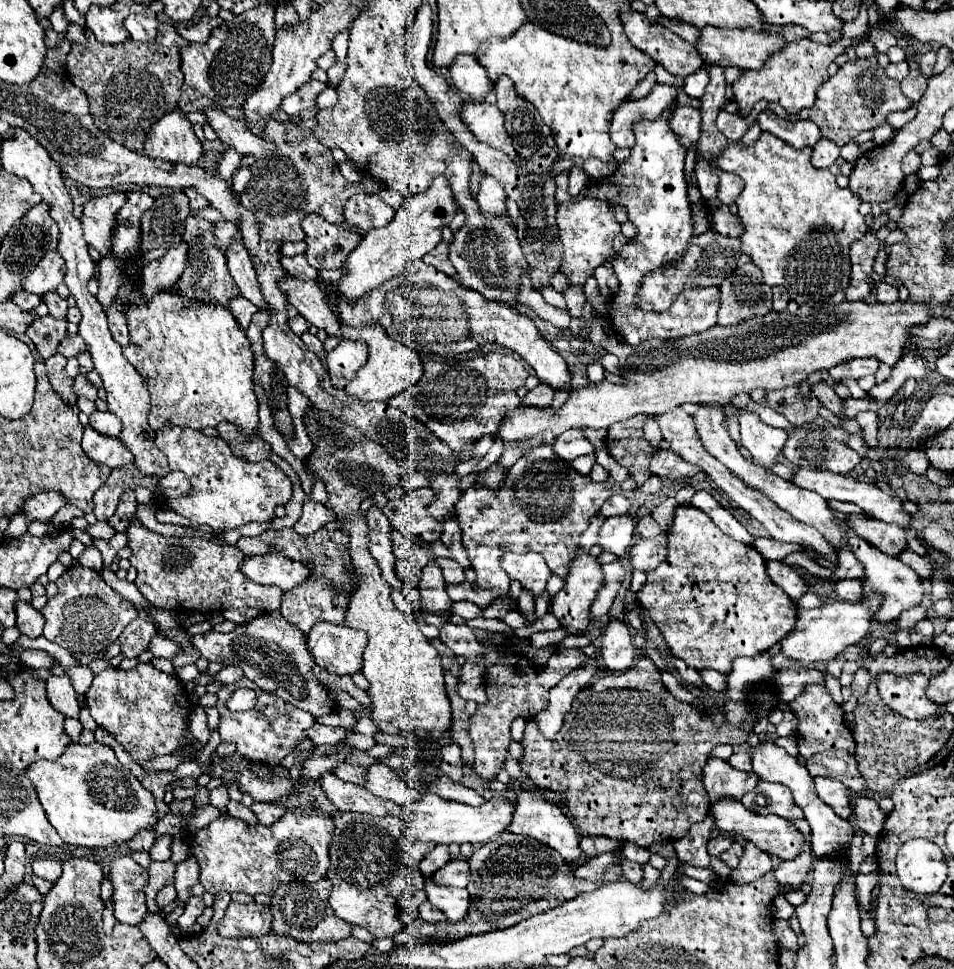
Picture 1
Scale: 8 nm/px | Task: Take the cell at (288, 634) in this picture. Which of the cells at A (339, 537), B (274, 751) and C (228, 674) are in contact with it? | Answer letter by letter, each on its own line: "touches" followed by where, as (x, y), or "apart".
A: touches (292, 624)
B: touches (279, 697)
C: touches (237, 666)

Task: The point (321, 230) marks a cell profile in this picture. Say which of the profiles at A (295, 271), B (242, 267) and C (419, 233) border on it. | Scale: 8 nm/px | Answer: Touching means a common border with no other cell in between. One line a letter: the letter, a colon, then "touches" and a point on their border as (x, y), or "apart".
A: touches (310, 264)
B: apart
C: touches (352, 250)

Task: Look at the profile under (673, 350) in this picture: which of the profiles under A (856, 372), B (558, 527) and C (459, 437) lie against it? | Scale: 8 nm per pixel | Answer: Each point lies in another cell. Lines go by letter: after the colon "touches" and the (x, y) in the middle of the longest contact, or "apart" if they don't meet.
A: touches (855, 358)
B: touches (538, 445)
C: touches (504, 417)

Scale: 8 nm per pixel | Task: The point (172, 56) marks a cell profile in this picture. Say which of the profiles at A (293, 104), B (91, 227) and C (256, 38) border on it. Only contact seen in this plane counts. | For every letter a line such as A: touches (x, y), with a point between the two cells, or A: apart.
A: apart
B: apart
C: touches (180, 62)

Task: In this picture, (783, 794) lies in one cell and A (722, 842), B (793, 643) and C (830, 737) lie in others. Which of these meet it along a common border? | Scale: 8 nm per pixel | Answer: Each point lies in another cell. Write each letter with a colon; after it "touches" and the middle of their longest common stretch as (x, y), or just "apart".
A: apart
B: apart
C: apart

